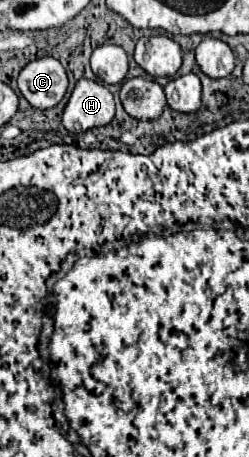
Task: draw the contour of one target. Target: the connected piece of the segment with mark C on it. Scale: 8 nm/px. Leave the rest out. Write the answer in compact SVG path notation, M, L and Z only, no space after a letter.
M41 57L25 65L17 83L23 97L35 109L51 109L65 97L69 79L65 67L57 59Z

